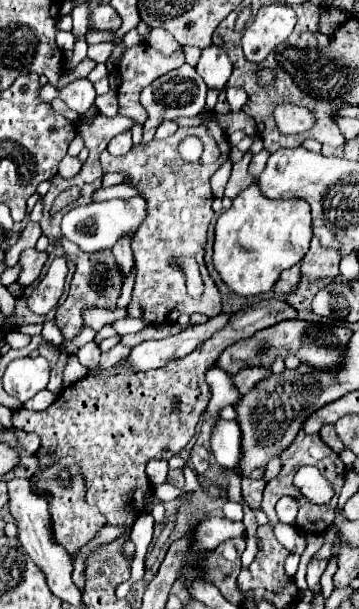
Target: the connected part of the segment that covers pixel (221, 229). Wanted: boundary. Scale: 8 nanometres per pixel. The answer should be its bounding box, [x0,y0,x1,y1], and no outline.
[212,184,312,296]

